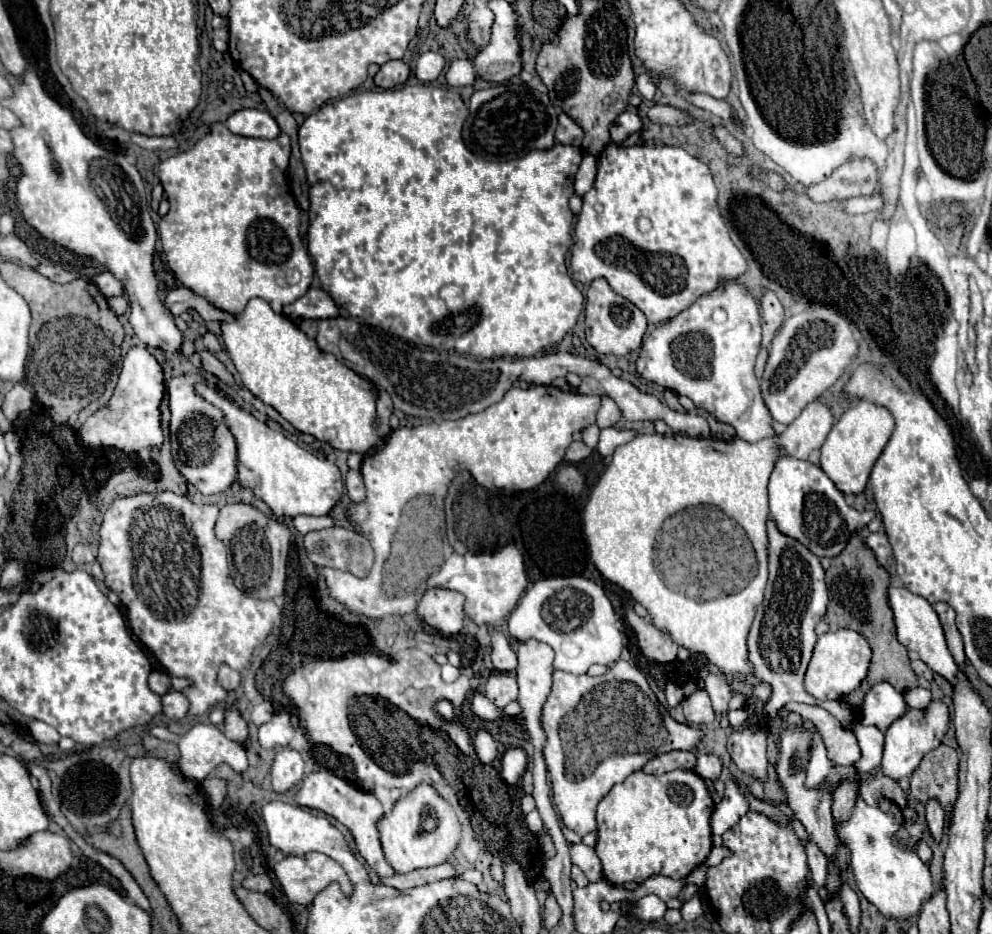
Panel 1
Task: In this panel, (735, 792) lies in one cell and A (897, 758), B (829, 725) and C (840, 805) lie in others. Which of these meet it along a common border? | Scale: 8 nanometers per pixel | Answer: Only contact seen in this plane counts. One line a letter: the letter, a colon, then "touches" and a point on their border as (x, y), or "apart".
A: apart
B: apart
C: apart

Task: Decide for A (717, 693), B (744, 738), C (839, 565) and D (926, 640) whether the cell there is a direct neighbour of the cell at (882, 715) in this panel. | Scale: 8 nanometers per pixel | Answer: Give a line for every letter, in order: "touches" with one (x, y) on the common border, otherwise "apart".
A: apart
B: apart
C: touches (874, 686)
D: apart

